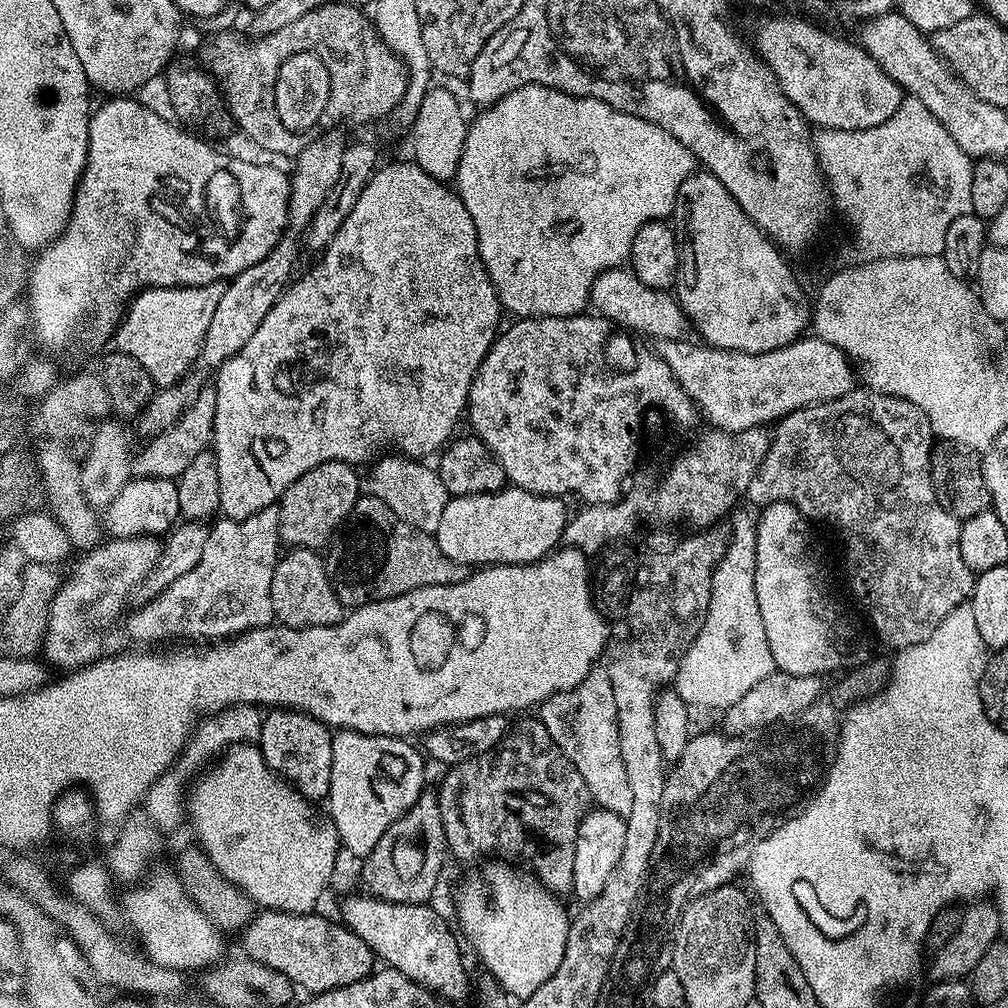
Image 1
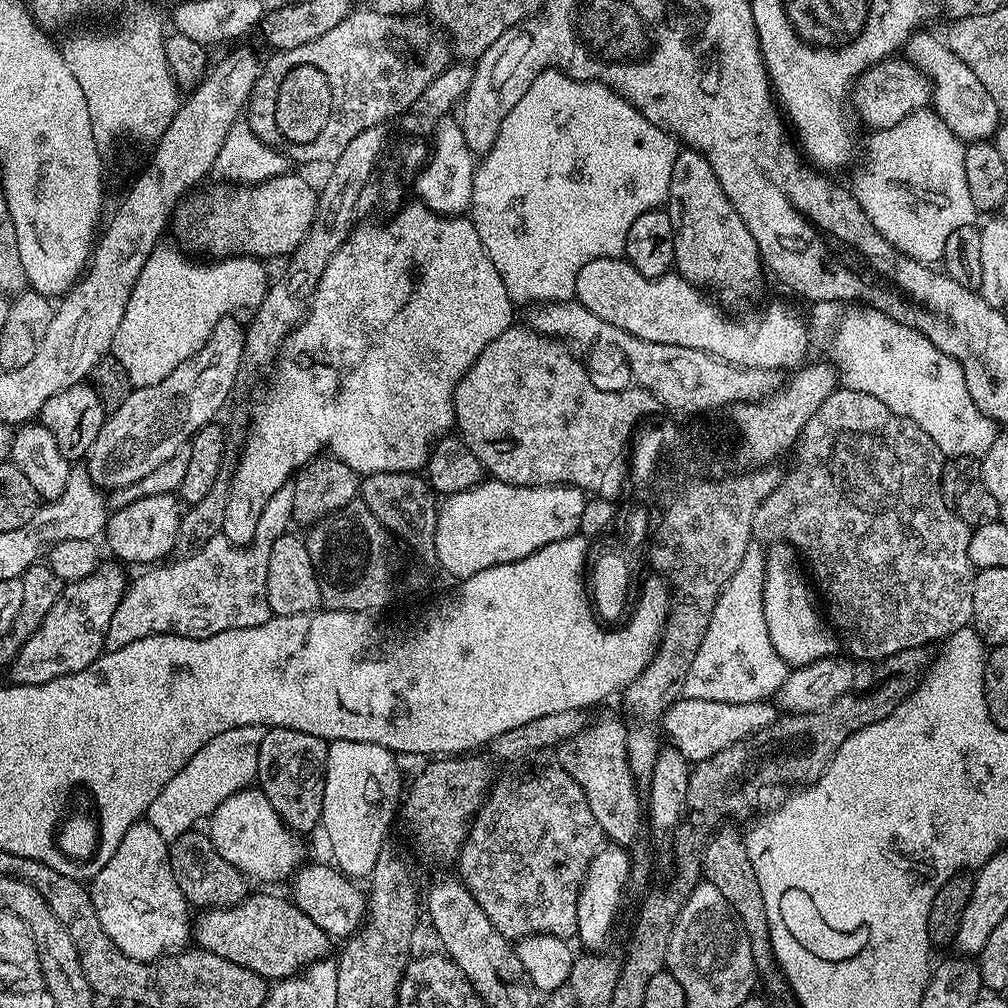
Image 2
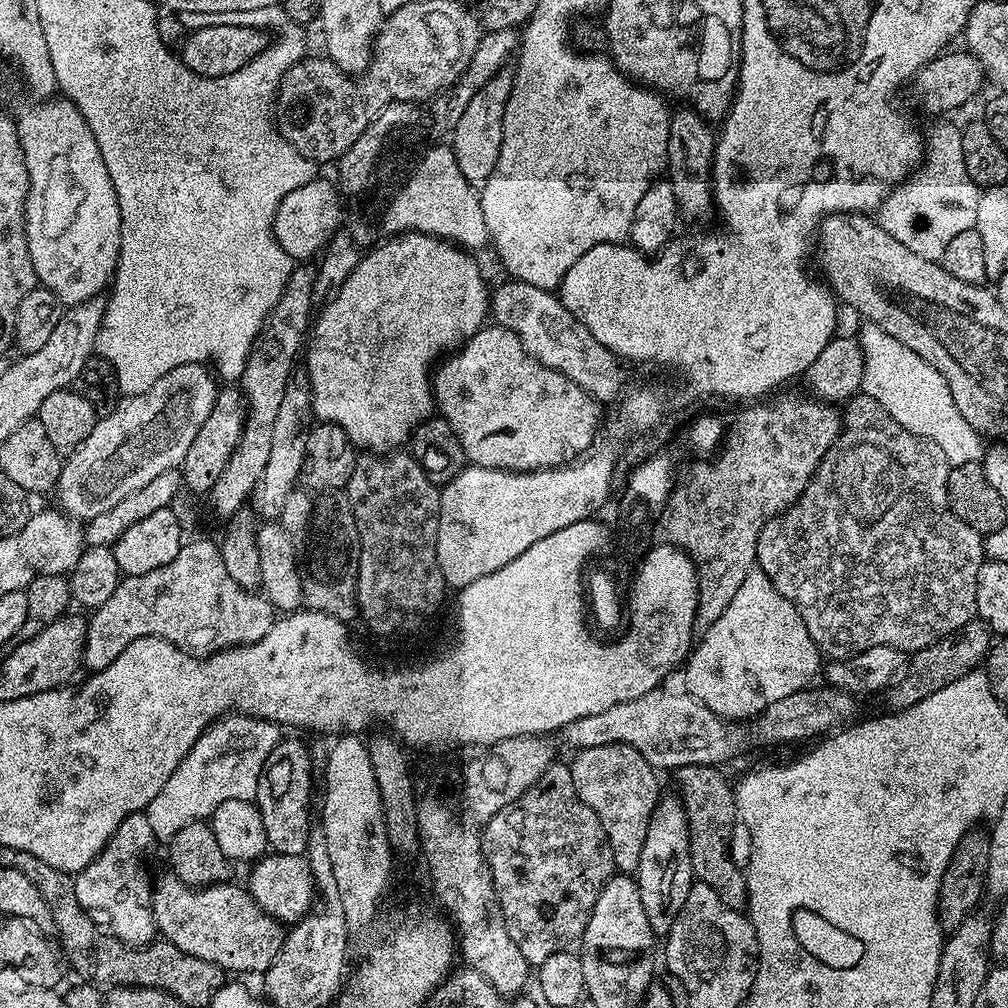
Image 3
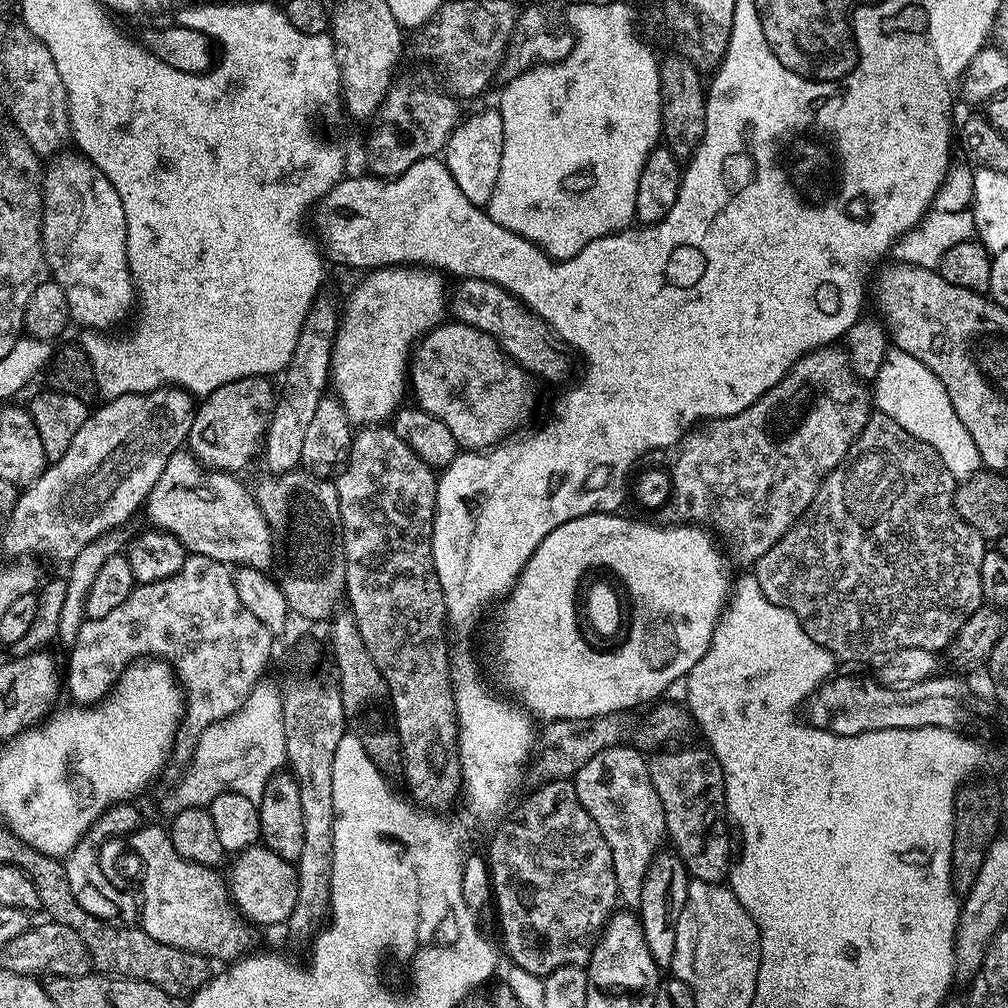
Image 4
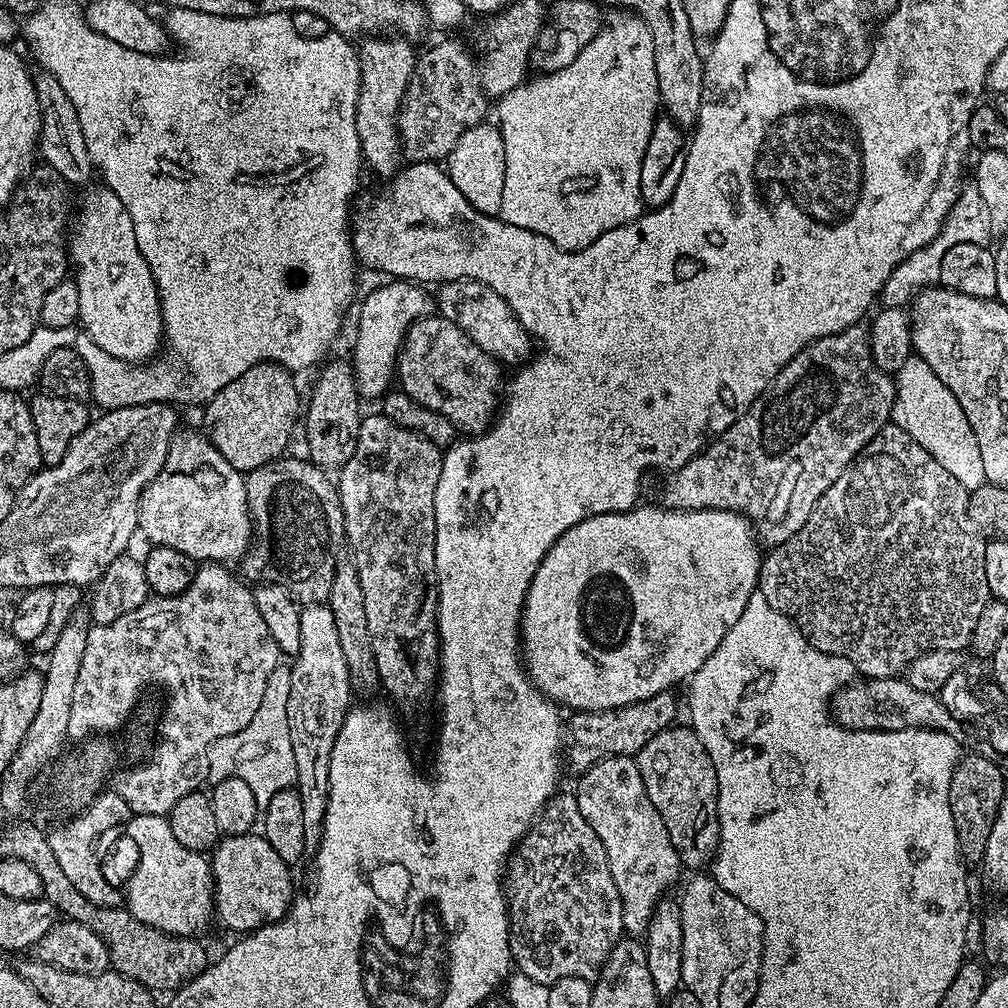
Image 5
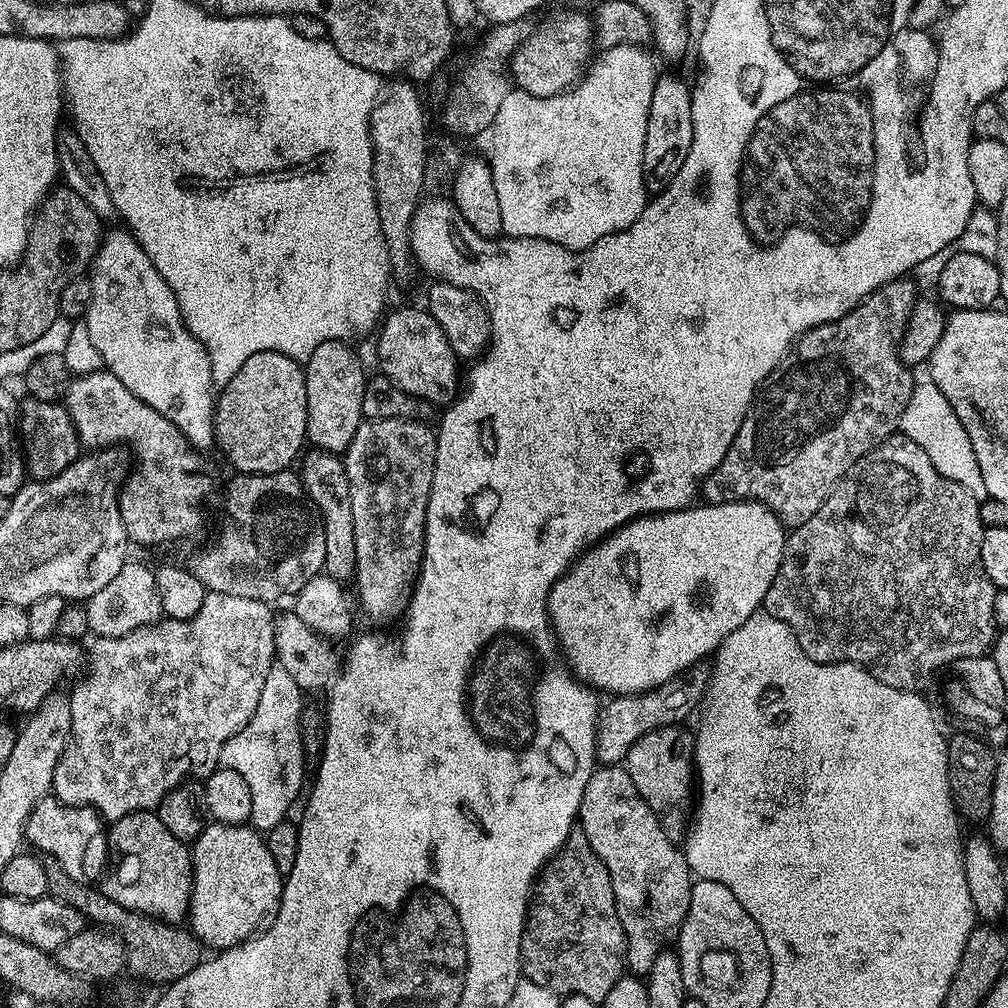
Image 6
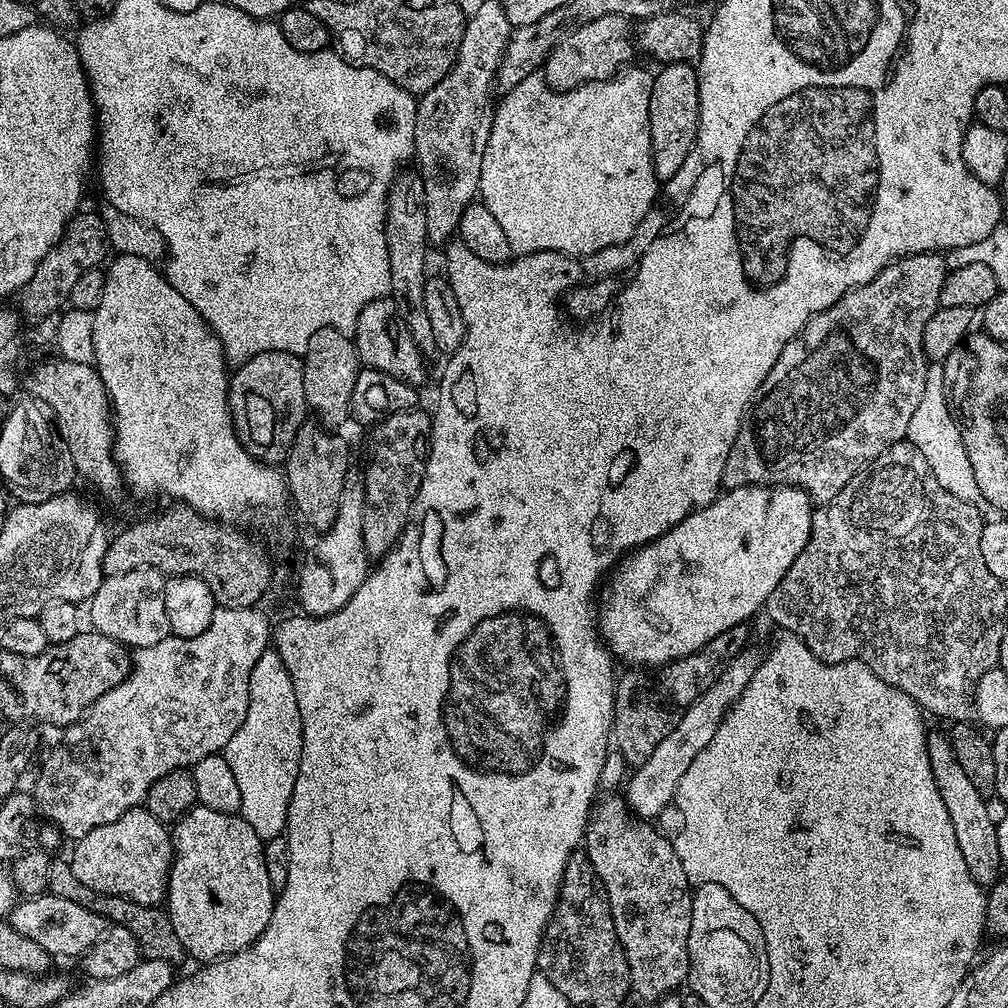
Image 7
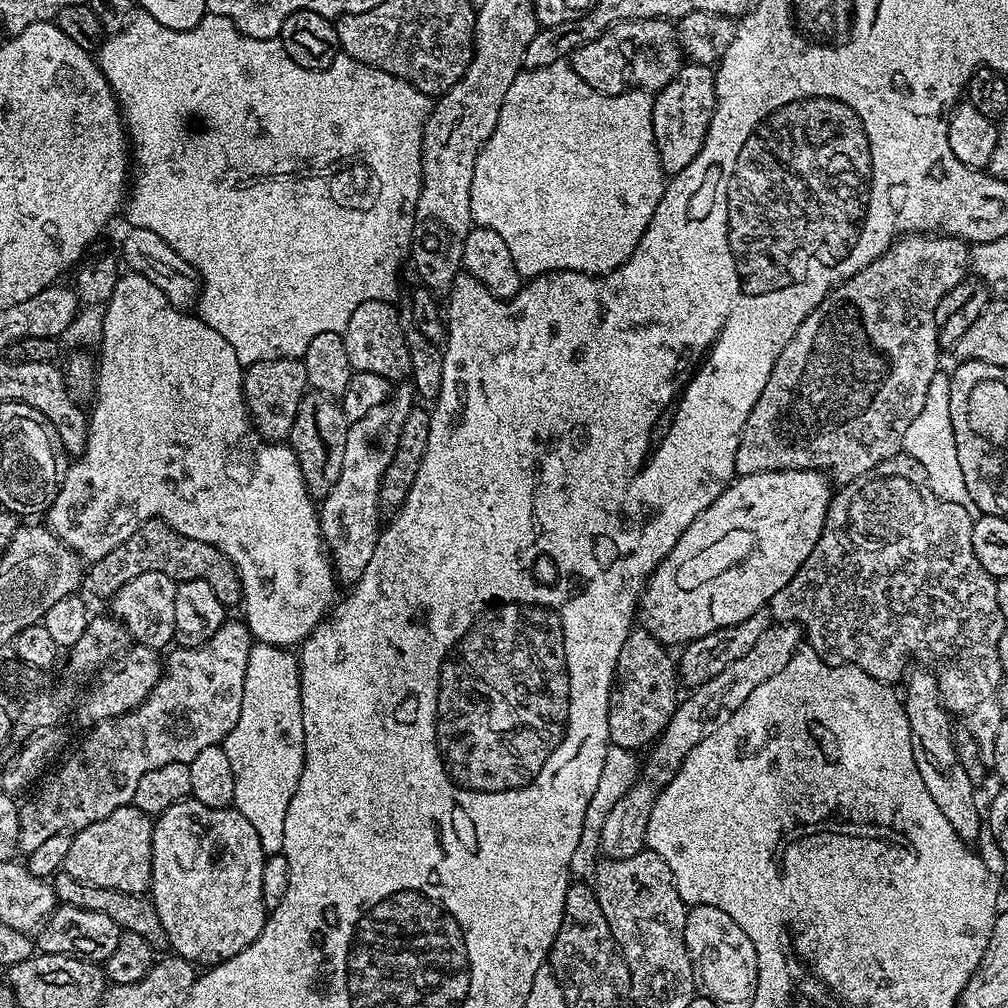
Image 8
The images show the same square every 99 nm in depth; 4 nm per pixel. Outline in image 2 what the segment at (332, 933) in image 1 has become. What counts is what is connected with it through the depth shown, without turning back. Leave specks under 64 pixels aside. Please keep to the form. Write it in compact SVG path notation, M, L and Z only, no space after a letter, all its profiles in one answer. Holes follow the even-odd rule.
M268 892L250 894L240 904L229 908L209 908L201 911L194 920L194 940L207 952L218 954L218 958L226 958L230 962L238 962L238 966L246 966L246 970L254 970L269 982L286 980L297 975L301 970L316 960L325 959L329 955L330 938L322 930L322 926L305 914L291 899L271 896Z

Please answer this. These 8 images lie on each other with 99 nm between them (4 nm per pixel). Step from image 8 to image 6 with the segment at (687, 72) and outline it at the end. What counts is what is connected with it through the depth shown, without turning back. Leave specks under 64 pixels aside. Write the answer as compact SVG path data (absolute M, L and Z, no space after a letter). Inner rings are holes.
M657 75L654 94L650 97L650 114L646 122L646 146L642 154L644 184L649 193L664 192L674 174L682 170L686 154L690 154L690 142L694 138L692 121L692 90L689 81L679 80L676 76Z

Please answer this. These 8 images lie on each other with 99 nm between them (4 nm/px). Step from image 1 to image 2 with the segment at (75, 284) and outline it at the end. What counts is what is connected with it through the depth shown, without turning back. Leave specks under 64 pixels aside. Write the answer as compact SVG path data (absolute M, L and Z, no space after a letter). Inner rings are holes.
M272 176L260 182L232 186L229 192L224 188L214 189L208 200L201 202L200 212L193 214L185 238L198 251L209 252L212 258L233 254L257 258L291 256L314 222L317 189L312 189L300 176Z

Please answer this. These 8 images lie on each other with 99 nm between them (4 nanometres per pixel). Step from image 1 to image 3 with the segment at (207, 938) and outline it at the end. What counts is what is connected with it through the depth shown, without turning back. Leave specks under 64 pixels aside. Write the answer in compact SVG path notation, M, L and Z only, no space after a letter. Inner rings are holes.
M135 812L125 818L108 845L90 866L75 873L76 897L85 912L91 914L101 925L126 944L143 946L157 939L156 919L152 913L151 891L131 892L128 883L132 880L132 868L140 864L140 855L154 844L150 822L144 812Z

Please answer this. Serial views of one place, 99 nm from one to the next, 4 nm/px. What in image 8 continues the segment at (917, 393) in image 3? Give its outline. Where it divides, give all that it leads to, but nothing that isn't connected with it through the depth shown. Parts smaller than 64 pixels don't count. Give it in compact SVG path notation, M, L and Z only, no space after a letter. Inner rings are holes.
M937 370L934 378L930 382L930 390L926 390L926 402L922 410L918 410L918 418L910 422L910 427L906 429L903 451L910 458L914 458L920 463L920 472L923 479L927 480L930 490L938 494L946 502L958 502L967 512L976 512L974 498L970 498L970 490L966 490L966 478L962 478L962 465L958 462L958 446L954 446L954 426L950 422L950 382L951 375L947 371Z

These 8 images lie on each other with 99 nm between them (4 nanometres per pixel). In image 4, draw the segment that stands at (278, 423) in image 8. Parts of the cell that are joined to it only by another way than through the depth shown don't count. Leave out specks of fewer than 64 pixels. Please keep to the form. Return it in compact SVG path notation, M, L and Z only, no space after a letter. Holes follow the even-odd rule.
M251 376L250 378L238 378L238 382L226 382L222 386L218 386L218 390L211 392L209 396L203 397L199 401L197 410L196 410L196 420L190 426L190 434L186 441L187 447L190 449L193 456L204 465L205 468L209 470L215 470L218 472L231 472L233 474L240 474L240 471L251 462L252 459L257 459L258 453L262 448L262 441L268 431L268 421L272 418L272 411L274 407L274 388L272 392L272 383L271 379L262 377L262 376Z

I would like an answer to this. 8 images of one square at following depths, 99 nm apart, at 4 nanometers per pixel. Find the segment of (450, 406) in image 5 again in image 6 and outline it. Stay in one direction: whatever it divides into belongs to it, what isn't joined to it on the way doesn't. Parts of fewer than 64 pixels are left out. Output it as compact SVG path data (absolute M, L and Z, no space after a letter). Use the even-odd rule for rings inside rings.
M423 307L396 308L390 312L378 328L380 337L376 340L376 356L380 359L379 371L406 390L406 394L414 394L433 406L451 404L462 388L462 364L450 342L446 342L442 326L438 326L436 319Z

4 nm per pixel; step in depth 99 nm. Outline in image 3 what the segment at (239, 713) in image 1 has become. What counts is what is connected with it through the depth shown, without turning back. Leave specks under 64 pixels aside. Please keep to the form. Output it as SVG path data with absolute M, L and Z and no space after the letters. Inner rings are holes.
M229 714L217 720L194 742L190 754L186 754L166 786L158 790L158 798L148 804L146 815L153 837L161 842L172 840L182 826L211 817L222 802L255 801L266 758L270 758L270 750L281 738L281 725L270 720L243 714Z

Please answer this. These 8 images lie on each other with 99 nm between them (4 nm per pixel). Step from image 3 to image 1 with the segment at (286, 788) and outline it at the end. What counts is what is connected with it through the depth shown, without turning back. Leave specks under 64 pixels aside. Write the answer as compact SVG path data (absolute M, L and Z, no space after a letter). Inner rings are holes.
M272 708L269 713L264 716L258 741L264 761L305 798L313 802L323 801L330 790L333 729L313 716L291 708Z

